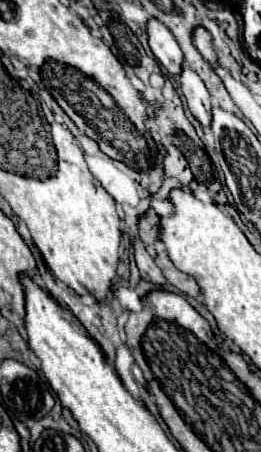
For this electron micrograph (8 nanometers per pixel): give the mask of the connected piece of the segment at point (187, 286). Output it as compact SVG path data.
M161 247L157 249L157 259L155 259L155 263L157 263L159 269L163 271L163 275L171 281L171 285L175 285L181 293L185 293L185 295L189 295L189 297L195 297L195 299L201 297L201 291L199 291L197 281L195 281L191 275L181 273L181 271L171 263L171 259L169 259L169 255L167 255L165 249L161 249Z

